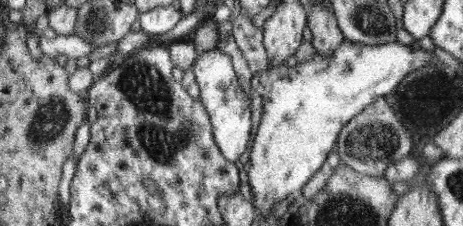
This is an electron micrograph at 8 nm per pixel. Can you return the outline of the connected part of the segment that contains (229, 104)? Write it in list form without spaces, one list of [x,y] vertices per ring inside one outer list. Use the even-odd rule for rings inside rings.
[[[205,50],[197,56],[193,63],[196,84],[199,87],[200,101],[205,106],[209,119],[212,121],[213,136],[220,146],[222,156],[226,160],[236,162],[250,144],[252,134],[252,116],[250,116],[250,98],[244,94],[232,68],[231,56],[220,50]]]

